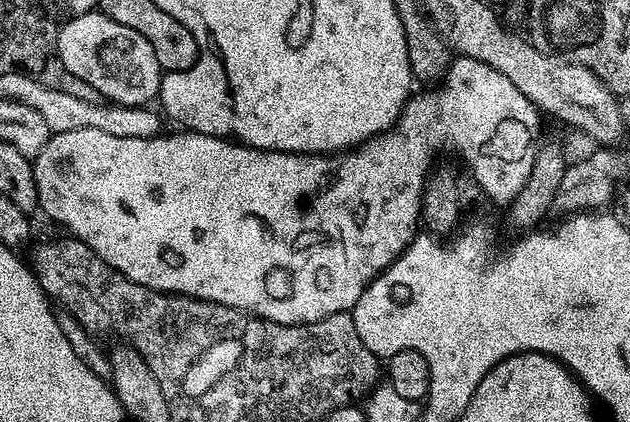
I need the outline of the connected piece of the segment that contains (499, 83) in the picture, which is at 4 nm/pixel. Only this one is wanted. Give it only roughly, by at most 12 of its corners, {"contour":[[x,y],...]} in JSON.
{"contour":[[458,57],[341,153],[60,131],[38,207],[163,295],[350,311],[438,151],[492,202],[544,119]]}

